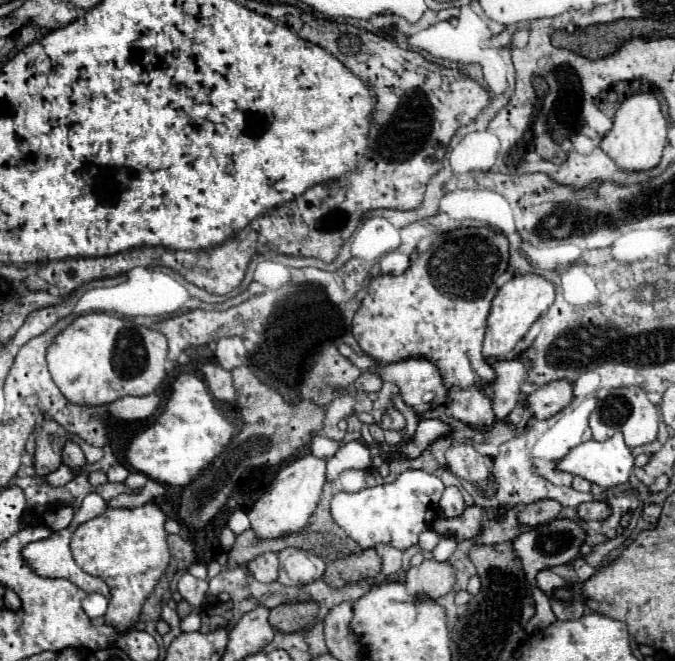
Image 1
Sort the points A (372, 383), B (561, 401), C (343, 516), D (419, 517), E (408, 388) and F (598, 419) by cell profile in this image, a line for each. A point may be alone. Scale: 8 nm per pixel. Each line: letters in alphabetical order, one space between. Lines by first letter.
A
B
C D
E
F

